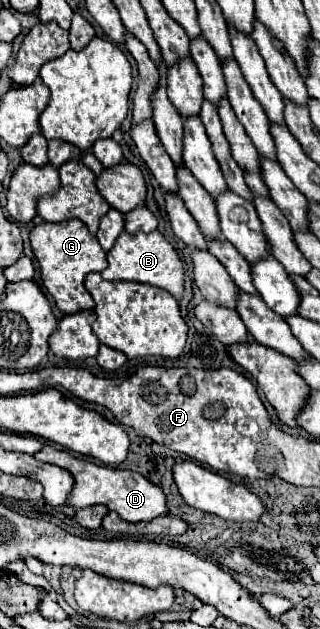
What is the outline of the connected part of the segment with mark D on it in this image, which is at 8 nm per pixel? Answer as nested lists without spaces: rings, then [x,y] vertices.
[[[49,444],[41,452],[37,452],[35,458],[39,462],[47,462],[47,464],[55,464],[59,468],[65,468],[73,476],[75,484],[73,484],[73,490],[69,492],[67,506],[87,508],[87,506],[103,504],[109,510],[117,512],[127,522],[143,522],[143,520],[151,520],[151,518],[167,514],[163,490],[159,486],[151,484],[147,478],[143,478],[137,472],[113,470],[109,466],[99,466],[99,464],[93,464],[93,462],[87,462],[87,460],[79,460],[65,450],[55,450]]]

